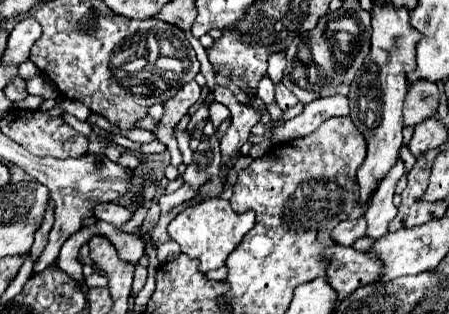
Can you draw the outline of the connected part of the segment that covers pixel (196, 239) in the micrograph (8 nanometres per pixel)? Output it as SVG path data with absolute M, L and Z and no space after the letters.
M209 199L209 201L203 201L199 205L189 207L183 213L179 213L175 217L175 221L169 223L167 231L169 231L171 239L179 243L179 247L185 255L199 261L199 271L207 273L211 269L225 265L225 259L229 257L229 253L241 243L241 239L253 229L253 225L255 225L255 213L253 211L239 215L231 209L229 201Z

